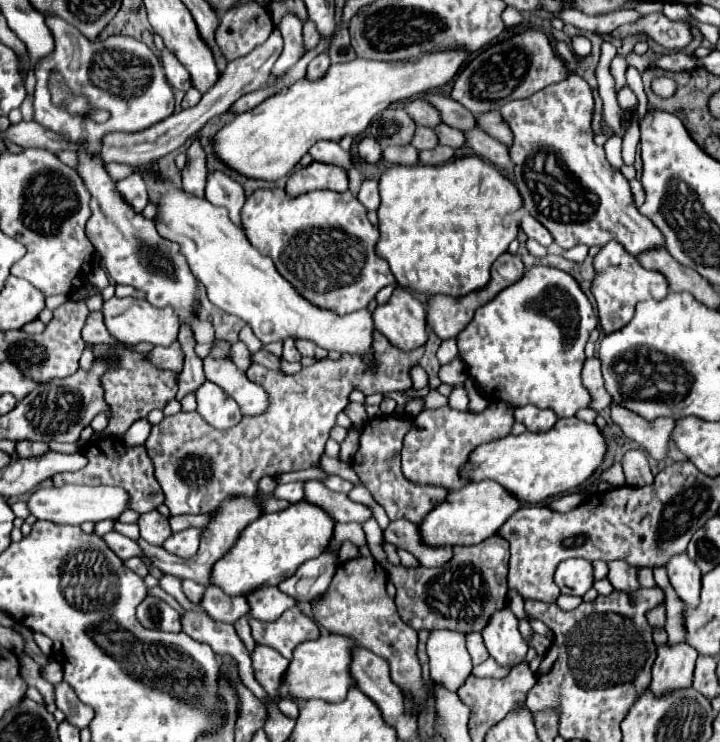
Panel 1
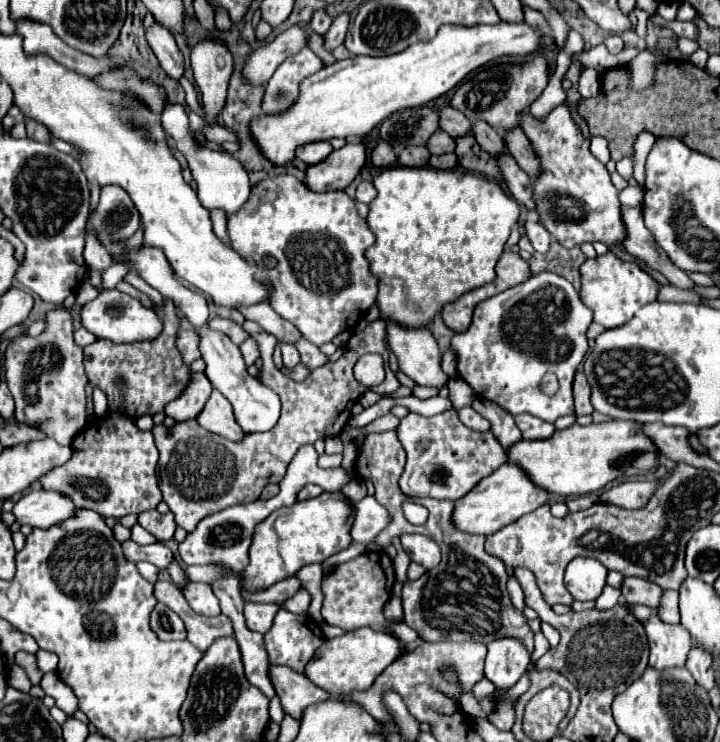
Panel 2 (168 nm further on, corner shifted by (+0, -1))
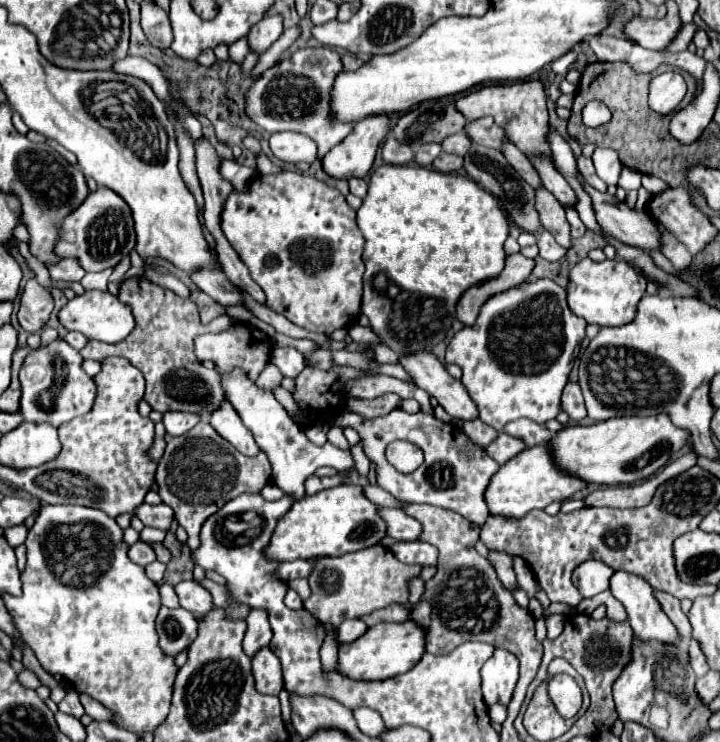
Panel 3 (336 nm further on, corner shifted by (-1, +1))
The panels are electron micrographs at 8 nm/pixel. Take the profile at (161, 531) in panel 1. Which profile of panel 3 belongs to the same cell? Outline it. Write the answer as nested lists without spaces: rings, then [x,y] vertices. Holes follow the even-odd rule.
[[[159,503],[159,505],[139,505],[135,509],[135,515],[149,527],[157,527],[157,529],[163,529],[163,531],[169,531],[171,527],[171,519],[173,519],[173,511],[169,505],[165,503]]]

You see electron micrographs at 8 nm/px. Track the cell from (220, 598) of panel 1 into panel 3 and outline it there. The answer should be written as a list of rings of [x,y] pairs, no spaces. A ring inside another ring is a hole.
[[[195,581],[177,583],[175,585],[175,593],[179,597],[179,605],[183,609],[191,611],[197,617],[203,617],[213,607],[211,593],[205,587],[201,587],[199,583],[195,583]]]

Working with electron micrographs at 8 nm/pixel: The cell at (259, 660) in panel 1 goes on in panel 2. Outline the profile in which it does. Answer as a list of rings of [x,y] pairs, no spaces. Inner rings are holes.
[[[270,665],[270,681],[282,701],[284,711],[296,719],[302,717],[308,705],[326,701],[330,697],[326,691],[310,683],[308,677],[292,671],[286,665]]]

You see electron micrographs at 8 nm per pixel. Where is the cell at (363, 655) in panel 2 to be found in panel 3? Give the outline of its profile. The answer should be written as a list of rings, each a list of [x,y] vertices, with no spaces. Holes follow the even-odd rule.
[[[407,619],[403,623],[377,623],[365,631],[357,641],[343,643],[339,647],[339,663],[337,669],[343,675],[351,675],[351,679],[389,679],[401,673],[407,673],[411,667],[419,663],[425,653],[425,629]]]

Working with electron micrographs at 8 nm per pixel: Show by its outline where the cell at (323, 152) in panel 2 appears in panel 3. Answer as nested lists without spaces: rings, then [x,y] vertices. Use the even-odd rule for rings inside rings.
[[[273,133],[269,137],[271,153],[283,163],[315,163],[315,143],[299,133]]]

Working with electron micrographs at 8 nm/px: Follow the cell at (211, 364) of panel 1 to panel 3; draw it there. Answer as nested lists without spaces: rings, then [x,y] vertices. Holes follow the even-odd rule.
[[[233,371],[231,375],[223,375],[223,389],[227,393],[229,403],[239,413],[243,425],[247,425],[247,429],[253,433],[259,449],[263,453],[267,453],[267,457],[271,461],[271,469],[273,469],[273,475],[271,475],[273,483],[285,495],[291,495],[295,501],[305,497],[305,479],[309,475],[313,475],[315,469],[319,469],[321,465],[335,467],[337,471],[345,471],[353,465],[351,451],[343,451],[331,443],[325,443],[321,447],[311,443],[307,439],[305,431],[297,423],[291,421],[291,417],[287,415],[283,405],[269,391],[255,387],[255,383],[249,381],[241,371]],[[301,449],[305,449],[305,453],[301,453]]]

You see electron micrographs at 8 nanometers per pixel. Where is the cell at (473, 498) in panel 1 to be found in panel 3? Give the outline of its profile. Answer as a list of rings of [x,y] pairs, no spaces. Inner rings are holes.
[[[545,443],[523,449],[511,461],[499,467],[495,479],[491,479],[491,487],[487,487],[487,503],[491,503],[491,515],[523,517],[531,509],[545,509],[553,501],[561,503],[585,487],[587,483],[583,479],[555,467],[555,461],[551,457],[551,447]]]

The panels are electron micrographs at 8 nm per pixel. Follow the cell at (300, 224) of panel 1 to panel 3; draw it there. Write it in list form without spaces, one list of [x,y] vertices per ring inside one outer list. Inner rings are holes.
[[[283,171],[279,175],[255,175],[255,179],[251,179],[251,183],[247,185],[247,191],[231,191],[223,211],[221,211],[221,231],[227,237],[227,241],[231,243],[231,247],[237,251],[239,259],[247,265],[251,279],[261,285],[261,289],[267,295],[267,307],[271,307],[273,311],[285,315],[291,323],[295,323],[297,327],[303,327],[307,331],[315,331],[315,333],[323,333],[323,335],[331,335],[335,329],[341,327],[351,327],[357,323],[359,317],[359,299],[363,293],[361,287],[361,277],[363,277],[363,261],[361,261],[361,253],[363,253],[363,235],[355,223],[355,211],[347,205],[345,197],[335,189],[329,187],[325,181],[317,181],[311,175],[303,175],[303,173],[293,173],[293,171]]]

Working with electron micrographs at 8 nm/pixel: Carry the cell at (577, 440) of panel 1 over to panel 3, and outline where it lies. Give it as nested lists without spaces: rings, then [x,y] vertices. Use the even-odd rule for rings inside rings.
[[[659,413],[653,417],[617,417],[593,425],[571,425],[559,431],[549,445],[555,463],[563,471],[593,485],[629,485],[661,471],[689,443],[689,437],[689,431],[675,427],[669,415]]]

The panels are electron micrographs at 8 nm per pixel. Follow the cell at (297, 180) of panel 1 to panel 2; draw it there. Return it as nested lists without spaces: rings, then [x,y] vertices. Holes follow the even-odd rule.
[[[362,143],[344,145],[332,151],[328,159],[308,165],[304,185],[310,191],[338,191],[346,189],[366,163],[366,149]]]

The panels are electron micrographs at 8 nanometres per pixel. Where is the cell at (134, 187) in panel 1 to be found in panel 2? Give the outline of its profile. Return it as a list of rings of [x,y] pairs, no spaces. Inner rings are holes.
[[[104,185],[98,209],[90,215],[88,227],[96,229],[104,245],[124,241],[140,227],[140,213],[130,195],[120,185]]]

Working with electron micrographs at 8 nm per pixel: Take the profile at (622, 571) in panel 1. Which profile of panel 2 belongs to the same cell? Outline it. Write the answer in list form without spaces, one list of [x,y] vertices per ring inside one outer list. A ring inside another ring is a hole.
[[[624,577],[622,581],[622,597],[630,605],[642,603],[656,609],[660,603],[660,595],[662,595],[662,589],[642,577]]]

